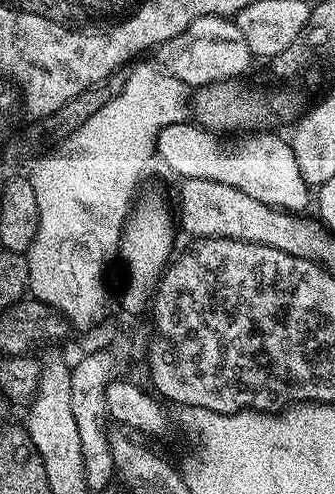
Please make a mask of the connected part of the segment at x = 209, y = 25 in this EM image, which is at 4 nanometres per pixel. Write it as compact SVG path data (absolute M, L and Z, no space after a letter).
M202 17L197 19L181 35L158 46L158 64L169 75L181 79L188 87L212 85L218 81L242 78L243 72L253 62L249 43L241 35L234 20L225 17Z

